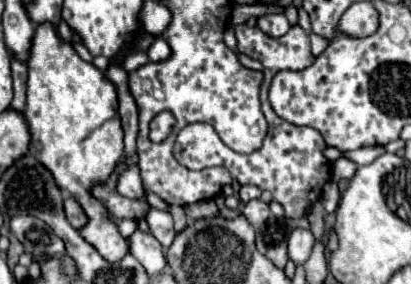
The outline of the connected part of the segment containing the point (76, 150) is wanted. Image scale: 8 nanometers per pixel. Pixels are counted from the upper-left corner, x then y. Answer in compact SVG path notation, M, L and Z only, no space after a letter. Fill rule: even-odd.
M39 24L33 38L27 82L25 120L31 132L29 150L41 164L45 164L45 168L49 168L49 172L57 180L57 188L67 188L67 192L71 192L71 196L79 202L87 216L87 224L79 232L109 262L119 262L127 254L127 240L121 236L115 216L105 208L105 204L101 204L101 200L91 196L91 190L93 186L103 184L123 158L123 128L117 108L119 102L115 86L105 78L105 74L93 64L81 60L77 52L59 38L57 30L51 24Z

